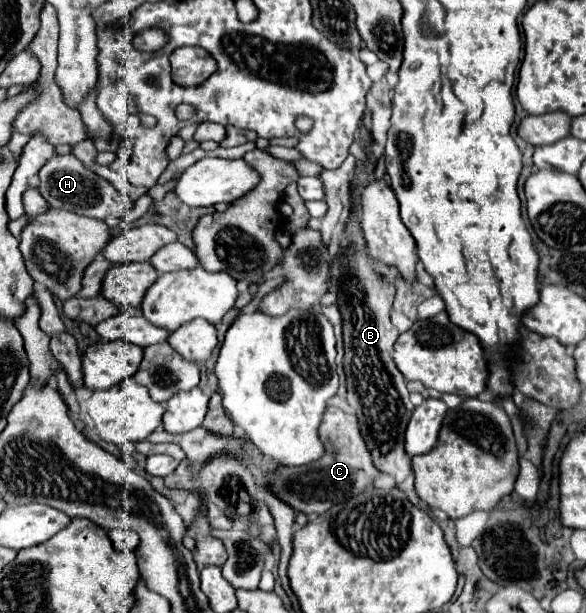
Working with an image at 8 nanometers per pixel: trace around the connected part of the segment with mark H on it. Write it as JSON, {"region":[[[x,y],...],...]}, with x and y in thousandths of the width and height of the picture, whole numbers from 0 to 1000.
{"region":[[[125,251],[84,258],[84,264],[67,277],[67,294],[70,294],[67,313],[87,336],[111,339],[111,343],[121,343],[121,346],[131,346],[142,352],[155,352],[155,356],[169,356],[169,359],[183,359],[189,352],[210,356],[230,333],[220,320],[203,313],[186,294],[179,294],[169,284],[162,284],[159,277],[152,277]]]}

